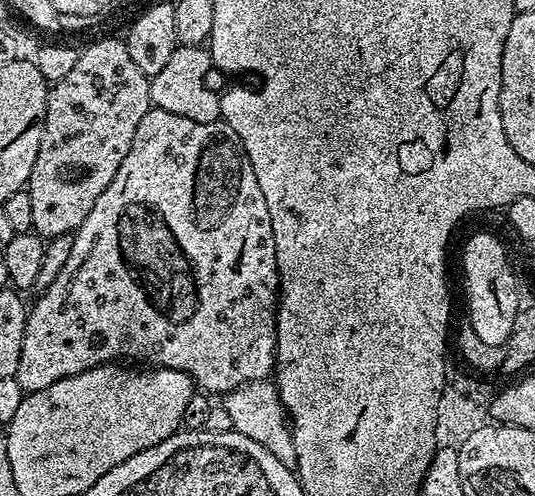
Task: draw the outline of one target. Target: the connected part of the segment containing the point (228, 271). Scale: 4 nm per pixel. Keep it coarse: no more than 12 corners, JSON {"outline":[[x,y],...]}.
{"outline":[[151,107],[56,283],[23,394],[97,365],[275,372],[264,191]]}

